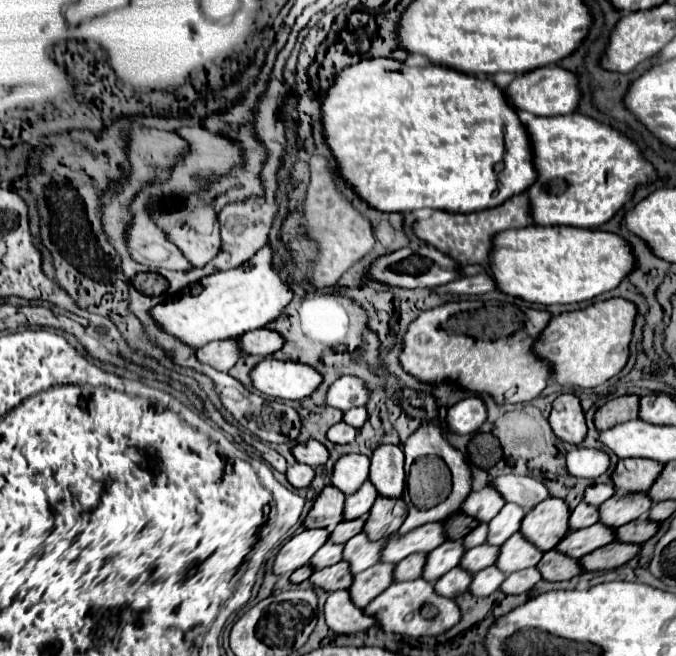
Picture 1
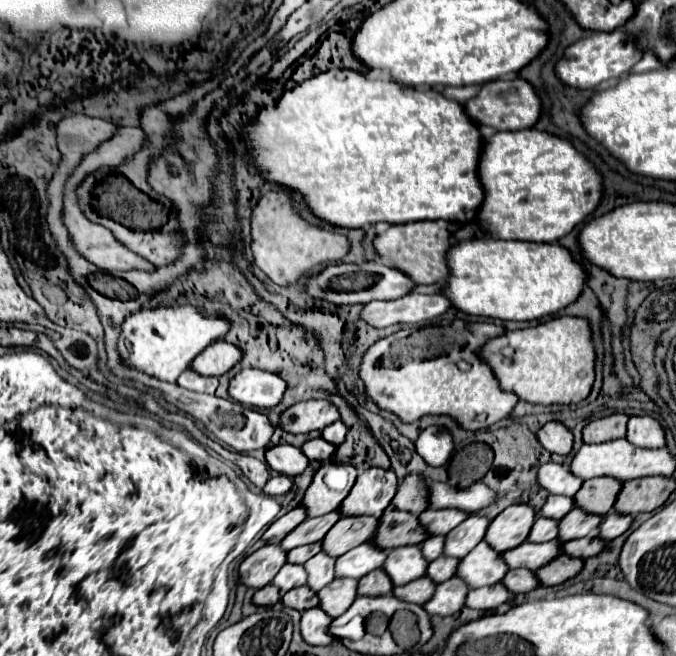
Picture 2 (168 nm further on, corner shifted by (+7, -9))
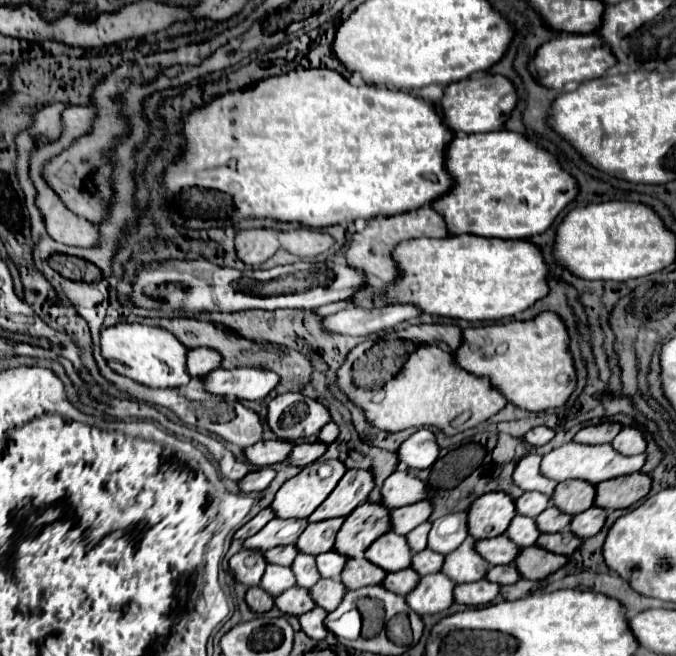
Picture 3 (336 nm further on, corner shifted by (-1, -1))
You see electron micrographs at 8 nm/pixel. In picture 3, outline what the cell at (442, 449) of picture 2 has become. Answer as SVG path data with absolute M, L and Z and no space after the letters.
M418 429L406 441L400 443L396 457L398 469L428 469L438 459L438 445L434 433L428 429Z

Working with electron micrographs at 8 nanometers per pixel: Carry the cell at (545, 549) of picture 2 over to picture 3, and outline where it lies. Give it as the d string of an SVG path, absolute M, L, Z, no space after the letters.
M504 535L492 537L492 539L480 539L474 543L474 549L490 565L508 565L508 563L512 563L512 557L516 557L516 553L520 551Z

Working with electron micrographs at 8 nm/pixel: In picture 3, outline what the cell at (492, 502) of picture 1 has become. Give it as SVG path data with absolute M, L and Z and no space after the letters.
M420 501L420 503L412 503L412 505L404 505L404 507L392 509L390 511L392 531L398 533L398 535L408 533L416 525L424 523L428 519L430 511L432 511L432 507L428 505L428 501Z

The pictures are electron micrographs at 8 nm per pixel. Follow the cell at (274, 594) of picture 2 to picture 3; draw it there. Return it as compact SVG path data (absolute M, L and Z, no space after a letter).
M250 587L246 591L246 603L254 613L266 613L274 607L274 599L268 593L262 593L260 587Z

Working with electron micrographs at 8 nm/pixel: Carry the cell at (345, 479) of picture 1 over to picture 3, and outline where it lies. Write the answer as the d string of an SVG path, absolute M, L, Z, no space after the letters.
M314 461L312 465L306 465L296 477L288 479L274 495L270 509L274 511L274 517L278 519L306 519L308 513L312 513L312 509L316 509L316 505L320 505L320 501L324 501L324 497L328 497L328 493L336 487L336 481L340 481L340 477L346 473L346 467L340 461Z

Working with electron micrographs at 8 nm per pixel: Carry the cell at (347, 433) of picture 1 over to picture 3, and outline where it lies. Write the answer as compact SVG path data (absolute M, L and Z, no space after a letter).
M318 441L316 443L298 443L292 447L292 451L284 459L284 463L294 465L294 467L304 467L304 465L310 465L312 461L316 461L324 451L326 451L326 445L318 443Z

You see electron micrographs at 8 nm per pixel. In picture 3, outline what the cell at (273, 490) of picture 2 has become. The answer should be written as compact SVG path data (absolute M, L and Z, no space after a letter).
M268 467L250 471L246 477L242 477L238 481L238 489L244 493L254 493L254 491L262 491L268 487L268 483L274 479L274 471Z

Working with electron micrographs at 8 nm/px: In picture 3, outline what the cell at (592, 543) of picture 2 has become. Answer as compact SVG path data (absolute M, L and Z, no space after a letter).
M566 529L560 531L560 533L552 533L552 535L540 535L536 545L544 551L550 551L550 553L558 553L558 555L572 555L578 545L582 541L572 537L572 533L568 533Z

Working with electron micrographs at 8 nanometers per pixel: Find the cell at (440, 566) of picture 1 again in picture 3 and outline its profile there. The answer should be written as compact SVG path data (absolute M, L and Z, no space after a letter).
M384 533L380 535L364 553L364 557L382 567L384 571L392 573L392 571L400 571L400 569L406 569L408 567L408 561L410 561L410 549L408 549L408 543L404 541L402 535L396 535L396 533Z

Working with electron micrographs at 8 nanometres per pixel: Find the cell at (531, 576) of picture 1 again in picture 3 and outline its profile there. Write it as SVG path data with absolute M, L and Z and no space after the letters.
M472 581L472 583L460 583L454 587L454 601L464 605L486 605L490 603L498 593L498 585L490 581Z

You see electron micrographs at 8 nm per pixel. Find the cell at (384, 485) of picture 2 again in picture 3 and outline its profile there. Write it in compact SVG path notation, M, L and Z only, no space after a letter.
M364 469L346 471L344 477L338 481L338 485L332 489L332 493L316 507L314 513L310 513L308 523L346 517L356 505L366 501L372 489L374 489L374 481L370 471Z

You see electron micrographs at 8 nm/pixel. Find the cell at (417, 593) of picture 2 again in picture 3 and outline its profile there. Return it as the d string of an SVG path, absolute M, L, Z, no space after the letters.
M408 567L408 569L402 569L402 571L388 573L386 579L382 581L382 585L392 593L404 595L404 593L408 593L408 589L412 589L412 585L416 585L416 581L420 581L420 575L412 573L412 569Z

